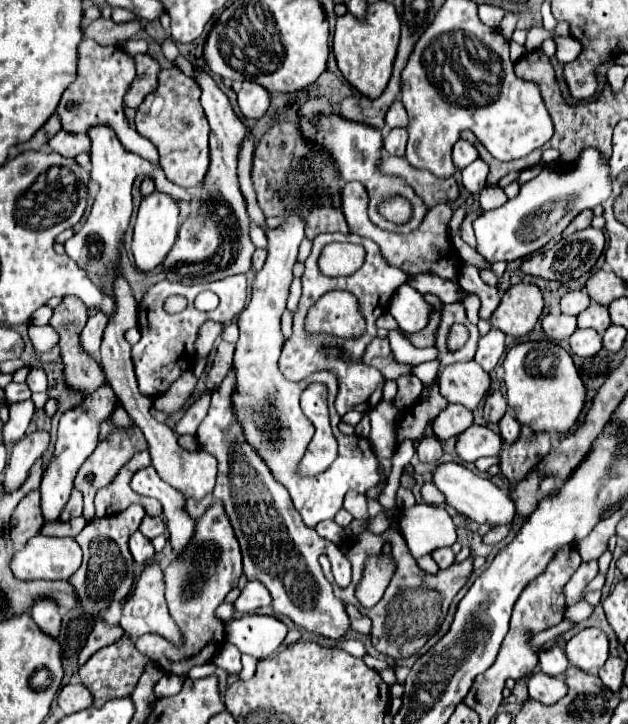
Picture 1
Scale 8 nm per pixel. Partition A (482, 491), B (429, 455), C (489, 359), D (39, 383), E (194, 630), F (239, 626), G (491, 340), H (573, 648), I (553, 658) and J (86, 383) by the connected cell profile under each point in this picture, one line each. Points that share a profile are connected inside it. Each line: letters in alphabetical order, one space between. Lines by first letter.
A
B
C G
D
E
F
H
I
J

